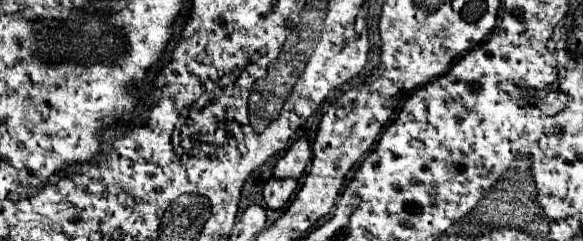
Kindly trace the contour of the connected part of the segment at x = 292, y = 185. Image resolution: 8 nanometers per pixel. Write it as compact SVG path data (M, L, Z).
M271 178L263 190L267 208L273 208L273 210L283 208L295 188L297 188L297 180L293 180L293 178Z

